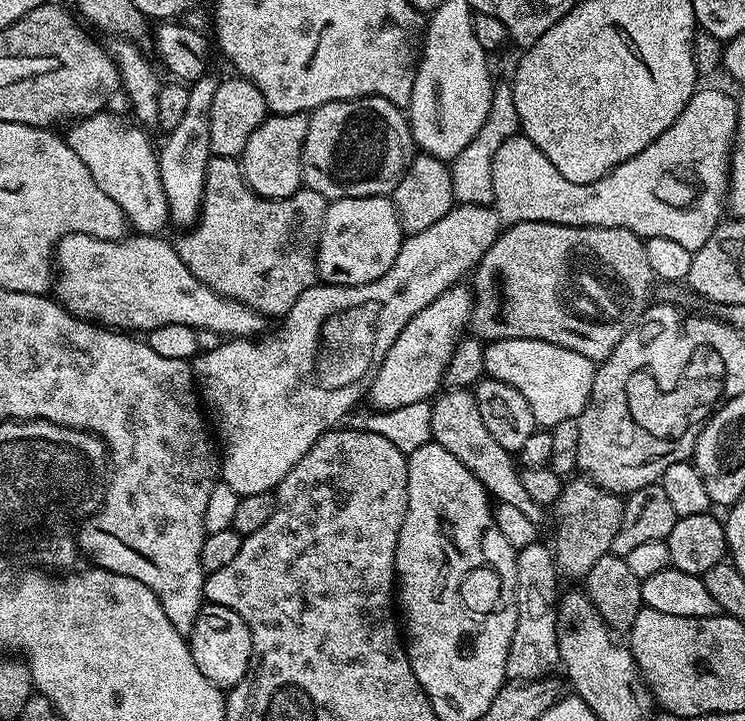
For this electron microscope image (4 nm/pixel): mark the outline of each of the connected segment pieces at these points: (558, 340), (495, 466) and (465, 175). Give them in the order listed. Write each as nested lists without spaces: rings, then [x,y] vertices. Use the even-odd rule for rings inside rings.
[[[518,222],[509,224],[501,231],[500,236],[486,250],[486,254],[476,265],[471,273],[470,291],[474,297],[472,302],[472,319],[470,328],[479,339],[485,342],[493,340],[505,340],[506,338],[530,338],[531,340],[541,340],[550,342],[554,346],[562,346],[590,358],[593,362],[605,360],[606,357],[622,342],[622,338],[635,326],[640,315],[647,312],[650,307],[648,299],[652,296],[652,284],[654,277],[646,262],[646,250],[644,240],[635,236],[630,230],[625,228],[611,228],[610,226],[562,226],[561,224],[551,224],[550,222]]]
[[[454,388],[437,395],[431,407],[431,439],[438,446],[450,450],[450,454],[454,454],[454,458],[458,458],[462,466],[466,466],[475,474],[493,501],[514,506],[514,510],[526,514],[530,522],[534,522],[537,526],[543,525],[545,505],[534,502],[534,498],[530,498],[530,493],[526,491],[526,486],[522,486],[521,469],[513,453],[498,446],[498,442],[490,438],[490,430],[486,430],[486,425],[482,422],[482,414],[478,414],[478,402],[475,395],[467,388]]]
[[[508,82],[497,83],[492,90],[492,109],[490,114],[486,114],[486,122],[482,122],[482,130],[478,130],[478,134],[474,134],[470,146],[466,146],[466,150],[462,150],[462,154],[458,154],[450,162],[456,204],[488,206],[493,203],[492,167],[494,166],[494,154],[498,154],[498,146],[502,146],[502,142],[506,142],[506,138],[515,136],[519,132],[520,119],[518,118],[518,110],[514,110],[512,85]]]

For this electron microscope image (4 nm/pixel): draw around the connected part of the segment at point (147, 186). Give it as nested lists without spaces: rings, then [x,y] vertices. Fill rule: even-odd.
[[[112,110],[96,112],[93,116],[83,117],[71,125],[66,132],[70,150],[86,162],[94,182],[122,210],[129,225],[140,234],[156,234],[163,224],[169,223],[168,203],[160,177],[160,162],[157,149],[152,148],[143,127],[135,123],[123,124]]]

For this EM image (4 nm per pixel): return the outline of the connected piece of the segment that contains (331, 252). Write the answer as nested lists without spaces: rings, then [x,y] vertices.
[[[363,196],[331,201],[322,222],[316,251],[316,275],[323,283],[358,286],[374,282],[394,266],[404,240],[398,214],[388,196]]]

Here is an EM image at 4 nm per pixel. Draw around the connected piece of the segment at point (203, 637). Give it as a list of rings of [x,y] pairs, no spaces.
[[[205,603],[187,641],[198,670],[202,670],[202,674],[206,674],[206,678],[210,678],[210,682],[214,682],[217,688],[230,690],[235,684],[242,682],[250,666],[252,639],[246,622],[237,612],[226,606]]]

